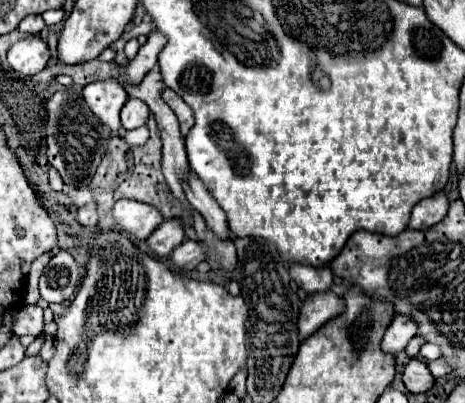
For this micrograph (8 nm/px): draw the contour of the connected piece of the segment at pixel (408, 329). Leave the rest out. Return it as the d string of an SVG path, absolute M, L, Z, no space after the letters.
M396 316L390 326L386 328L386 334L382 338L382 352L386 354L398 354L406 348L408 340L416 336L416 322L410 316Z

